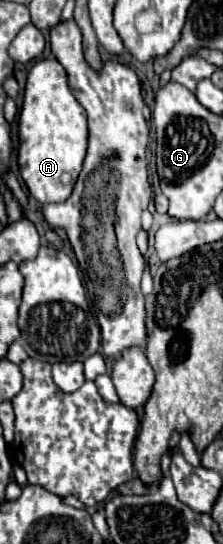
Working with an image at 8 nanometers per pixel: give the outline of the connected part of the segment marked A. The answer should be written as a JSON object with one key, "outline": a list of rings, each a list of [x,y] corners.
{"outline":[[[54,58],[36,62],[28,74],[18,116],[18,170],[28,192],[40,204],[64,202],[72,194],[82,170],[86,146],[86,112],[68,88],[64,68]]]}

